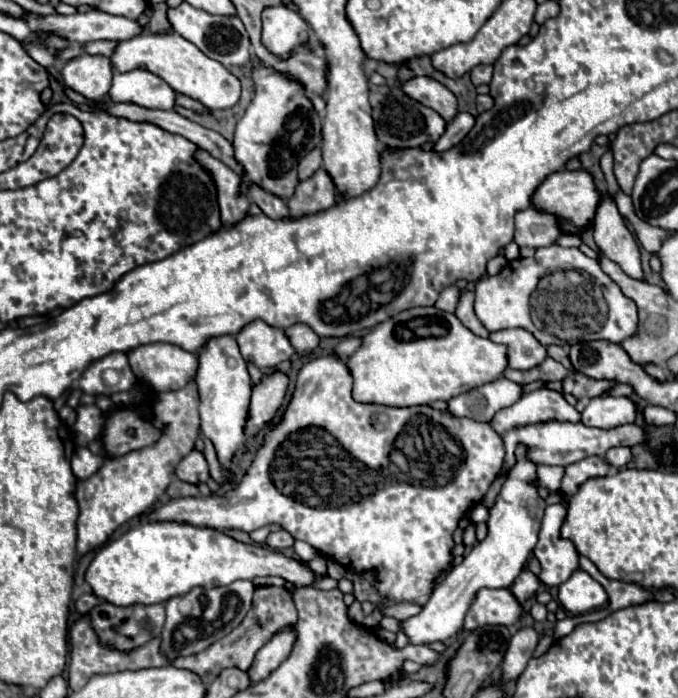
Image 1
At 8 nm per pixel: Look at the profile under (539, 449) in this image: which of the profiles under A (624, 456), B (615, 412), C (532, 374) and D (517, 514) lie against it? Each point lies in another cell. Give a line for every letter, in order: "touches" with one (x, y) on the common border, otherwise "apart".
A: touches (617, 446)
B: touches (605, 428)
C: apart
D: touches (528, 454)

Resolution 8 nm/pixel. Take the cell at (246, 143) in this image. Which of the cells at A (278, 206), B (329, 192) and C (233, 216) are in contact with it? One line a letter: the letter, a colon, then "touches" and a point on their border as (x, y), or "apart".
A: touches (266, 192)
B: touches (294, 191)
C: touches (239, 187)

